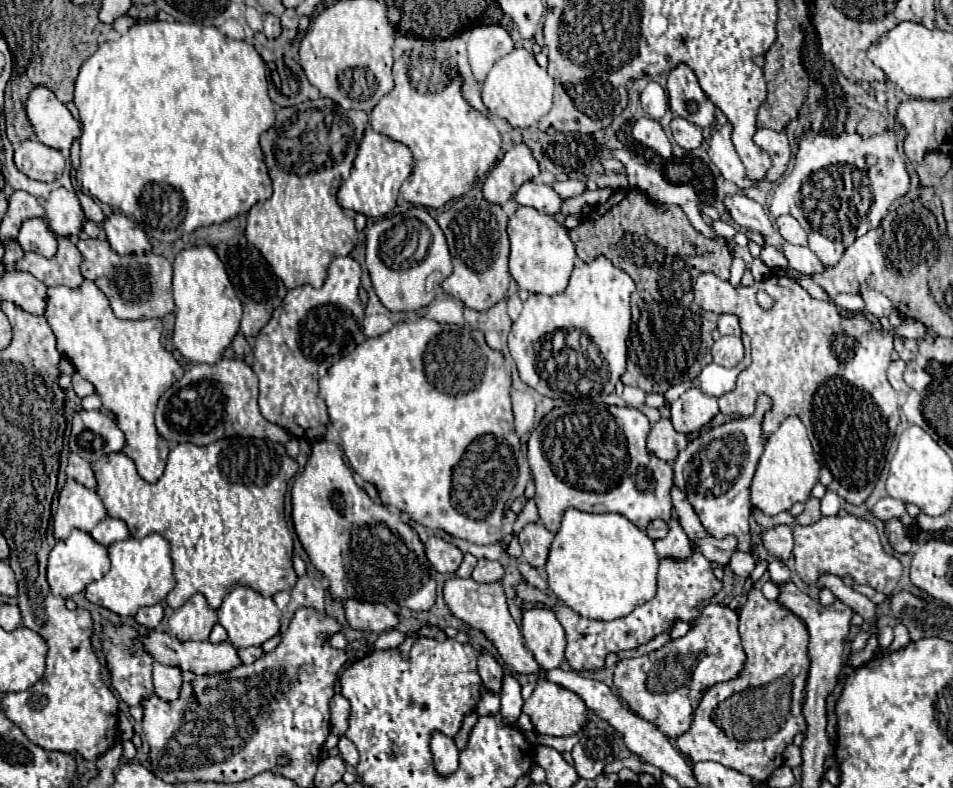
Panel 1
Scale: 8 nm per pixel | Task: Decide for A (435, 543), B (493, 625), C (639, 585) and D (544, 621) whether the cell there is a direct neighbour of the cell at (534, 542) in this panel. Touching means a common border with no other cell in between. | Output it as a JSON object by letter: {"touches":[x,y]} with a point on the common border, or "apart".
{"A":"apart","B":"apart","C":{"touches":[548,552]},"D":"apart"}

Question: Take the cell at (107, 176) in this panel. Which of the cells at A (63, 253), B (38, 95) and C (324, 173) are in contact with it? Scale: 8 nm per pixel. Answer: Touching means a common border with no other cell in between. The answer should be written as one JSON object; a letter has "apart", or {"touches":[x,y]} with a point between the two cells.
{"A":"apart","B":{"touches":[81,129]},"C":{"touches":[264,164]}}

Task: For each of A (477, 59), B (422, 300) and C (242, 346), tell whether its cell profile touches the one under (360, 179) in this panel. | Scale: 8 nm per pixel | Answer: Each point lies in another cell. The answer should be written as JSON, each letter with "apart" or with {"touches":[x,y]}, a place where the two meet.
{"A":"apart","B":{"touches":[385,215]},"C":"apart"}

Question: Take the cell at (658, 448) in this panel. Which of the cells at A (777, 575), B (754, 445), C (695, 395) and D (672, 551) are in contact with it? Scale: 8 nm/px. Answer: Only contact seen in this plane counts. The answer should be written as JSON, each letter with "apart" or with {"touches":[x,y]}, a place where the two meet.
{"A":"apart","B":{"touches":[681,450]},"C":{"touches":[676,429]},"D":"apart"}

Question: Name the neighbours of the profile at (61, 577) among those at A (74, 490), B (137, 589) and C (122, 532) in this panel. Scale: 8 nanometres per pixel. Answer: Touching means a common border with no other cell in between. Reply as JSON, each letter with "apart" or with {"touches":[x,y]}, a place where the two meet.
{"A":{"touches":[72,530]},"B":{"touches":[104,574]},"C":{"touches":[97,541]}}

